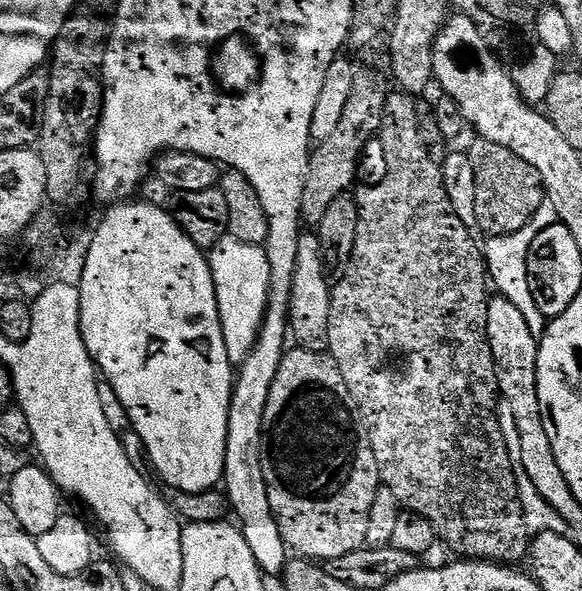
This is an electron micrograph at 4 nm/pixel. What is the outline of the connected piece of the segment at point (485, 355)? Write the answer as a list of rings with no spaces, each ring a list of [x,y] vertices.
[[[399,91],[389,92],[386,99],[386,111],[382,119],[382,127],[378,134],[378,145],[384,148],[384,178],[377,183],[373,189],[368,189],[364,194],[359,194],[358,200],[360,203],[360,218],[358,219],[358,231],[356,232],[356,242],[354,243],[354,255],[350,259],[347,269],[343,270],[340,282],[335,282],[332,290],[332,302],[330,303],[330,343],[328,344],[328,353],[338,363],[338,371],[342,371],[342,379],[346,379],[346,387],[350,391],[352,400],[358,410],[359,416],[362,418],[365,433],[370,439],[370,447],[374,451],[374,459],[378,459],[378,471],[380,472],[380,480],[383,488],[394,491],[394,499],[398,499],[398,503],[409,513],[417,513],[426,519],[430,519],[430,523],[434,527],[437,538],[441,542],[444,541],[450,548],[464,559],[471,559],[474,561],[490,561],[493,563],[503,563],[509,567],[515,566],[516,561],[520,561],[529,556],[530,553],[530,534],[526,523],[524,522],[524,508],[520,502],[520,492],[518,491],[518,483],[516,482],[516,472],[512,466],[514,460],[513,450],[506,443],[506,439],[502,435],[502,427],[500,426],[500,418],[502,416],[502,398],[500,395],[500,388],[498,387],[498,375],[496,374],[496,364],[494,363],[494,355],[490,351],[490,339],[486,331],[486,315],[488,314],[488,303],[490,300],[490,278],[488,276],[488,267],[484,259],[481,246],[476,246],[476,241],[472,238],[473,230],[466,223],[462,223],[462,219],[458,219],[458,215],[454,215],[454,207],[450,203],[450,195],[446,195],[446,183],[444,182],[444,171],[441,166],[434,163],[434,159],[430,159],[430,155],[426,155],[426,147],[422,147],[422,138],[418,136],[418,119],[421,115],[421,110],[416,109],[417,98],[407,93]]]

